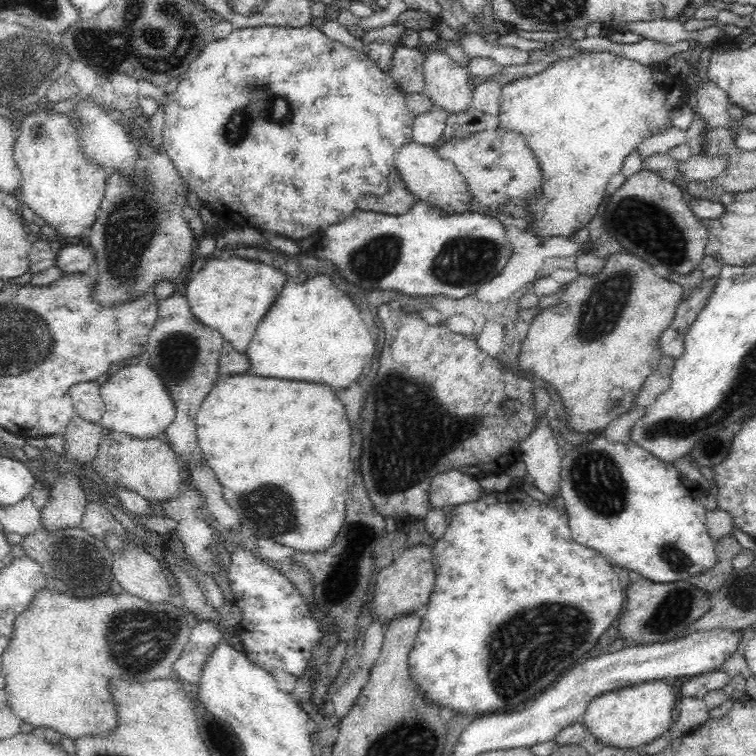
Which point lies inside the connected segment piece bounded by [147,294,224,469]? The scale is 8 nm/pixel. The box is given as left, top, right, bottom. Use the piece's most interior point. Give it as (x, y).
(185, 354)

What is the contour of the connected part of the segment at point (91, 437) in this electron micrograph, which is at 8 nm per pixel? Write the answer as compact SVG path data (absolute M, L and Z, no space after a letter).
M76 415L66 428L64 437L68 457L81 464L89 465L97 458L103 427L100 423L89 422Z

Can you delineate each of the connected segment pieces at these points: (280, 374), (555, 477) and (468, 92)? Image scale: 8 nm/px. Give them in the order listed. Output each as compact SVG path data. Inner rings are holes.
M324 274L304 282L289 279L278 292L274 304L258 323L254 336L246 348L249 360L249 373L262 378L281 378L282 380L321 382L334 392L346 390L358 380L362 370L374 362L374 352L380 340L372 339L359 311L359 300L354 294L342 294L336 285Z
M548 415L538 424L534 431L526 436L520 444L521 460L527 465L526 470L530 482L535 485L548 499L561 494L561 463L556 436L550 430Z
M435 46L427 48L423 90L437 108L447 114L464 112L472 101L472 87L466 68Z

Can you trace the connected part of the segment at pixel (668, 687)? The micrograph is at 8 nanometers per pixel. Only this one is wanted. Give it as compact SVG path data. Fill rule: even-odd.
M656 680L598 694L587 706L582 723L590 739L598 740L603 746L620 749L642 747L660 738L671 727L672 710L680 700L678 692L679 689L673 684Z

